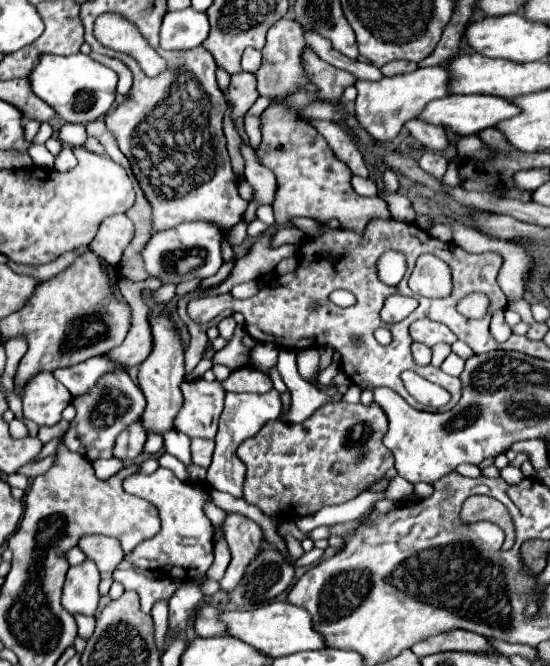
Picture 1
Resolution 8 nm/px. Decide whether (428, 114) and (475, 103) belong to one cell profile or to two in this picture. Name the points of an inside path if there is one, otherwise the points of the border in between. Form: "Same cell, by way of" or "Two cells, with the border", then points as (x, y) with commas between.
Same cell, by way of (451, 109)

